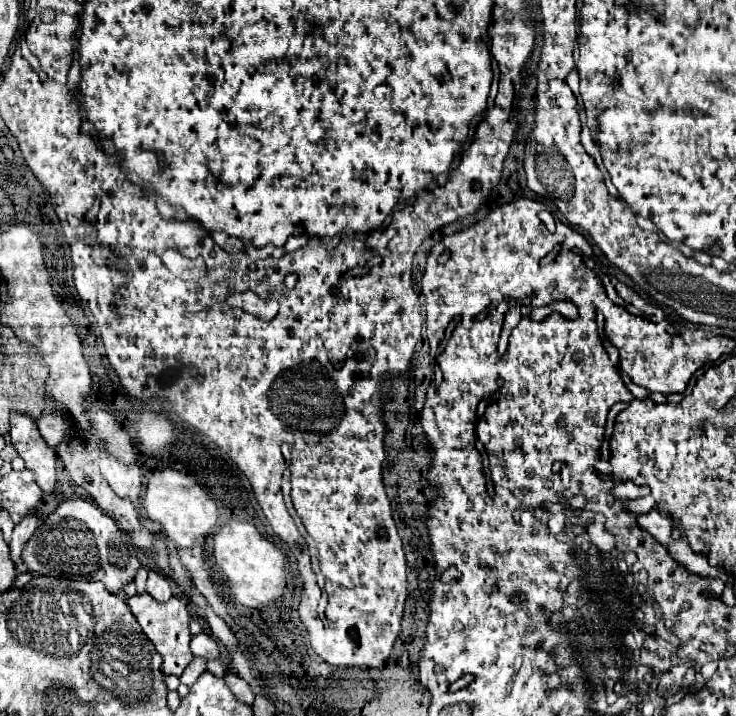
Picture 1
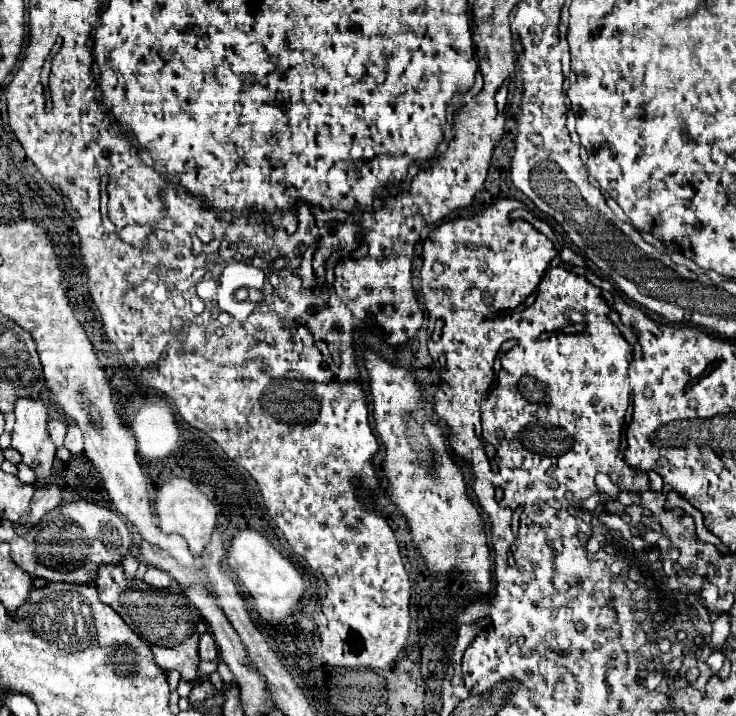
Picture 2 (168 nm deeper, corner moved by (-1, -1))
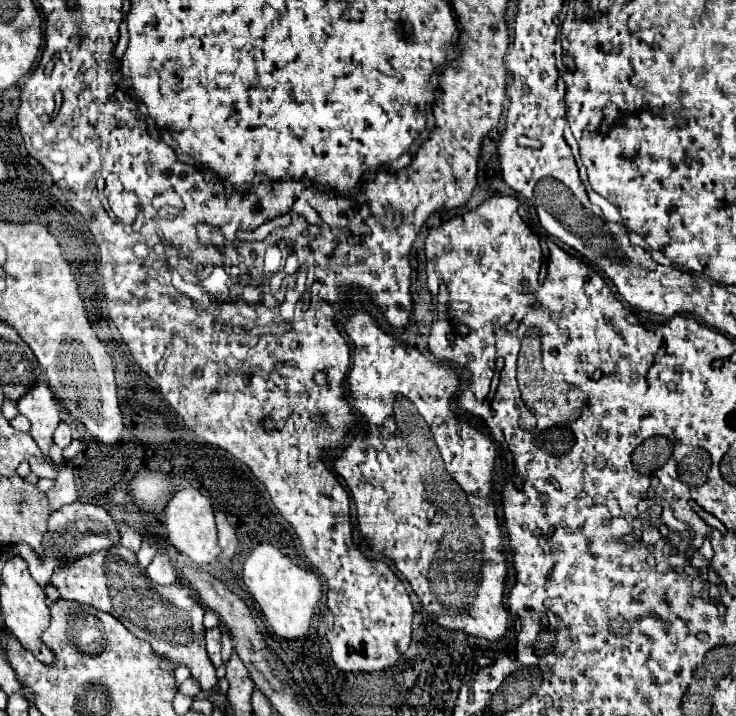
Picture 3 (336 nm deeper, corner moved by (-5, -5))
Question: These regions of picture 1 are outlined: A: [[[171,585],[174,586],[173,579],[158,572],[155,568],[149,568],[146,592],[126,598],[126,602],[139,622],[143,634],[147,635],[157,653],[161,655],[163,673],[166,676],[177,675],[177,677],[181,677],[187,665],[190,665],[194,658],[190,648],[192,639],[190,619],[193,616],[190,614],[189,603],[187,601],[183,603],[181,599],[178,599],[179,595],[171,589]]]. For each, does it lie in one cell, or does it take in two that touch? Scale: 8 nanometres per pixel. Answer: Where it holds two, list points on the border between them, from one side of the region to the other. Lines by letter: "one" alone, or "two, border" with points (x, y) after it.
A: two, border (146, 592), (159, 602), (165, 602), (176, 594)

